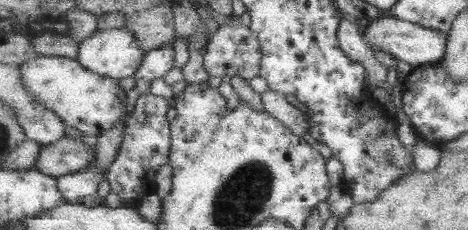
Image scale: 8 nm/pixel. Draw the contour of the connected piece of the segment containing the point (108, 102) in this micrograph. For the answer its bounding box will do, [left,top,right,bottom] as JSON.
[19,56,125,136]

